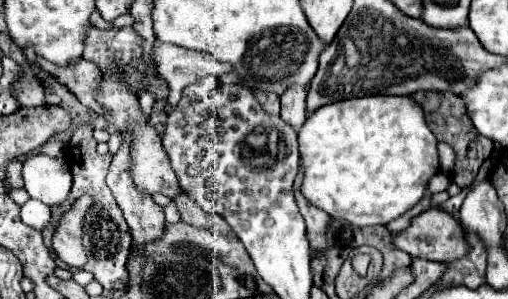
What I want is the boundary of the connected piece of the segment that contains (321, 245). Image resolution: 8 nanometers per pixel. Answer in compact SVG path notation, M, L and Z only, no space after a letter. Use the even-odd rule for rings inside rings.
M302 165L298 169L298 177L294 181L294 193L296 193L296 201L300 207L300 213L306 221L306 231L308 231L308 239L310 239L310 249L312 251L324 251L326 249L326 239L324 239L324 229L330 221L330 215L324 213L318 207L312 207L308 201L304 201L302 191L300 191L300 183L302 183Z

